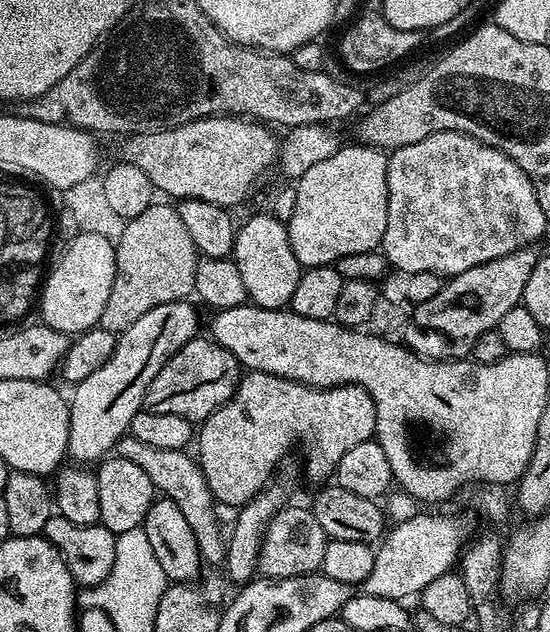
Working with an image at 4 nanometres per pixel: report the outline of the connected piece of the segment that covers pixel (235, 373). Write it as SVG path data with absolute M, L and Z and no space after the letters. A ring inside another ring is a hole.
M197 337L186 341L186 345L158 369L158 377L154 377L146 389L142 407L150 413L174 413L189 421L203 421L232 398L241 378L240 362L230 349L218 345L211 337Z

